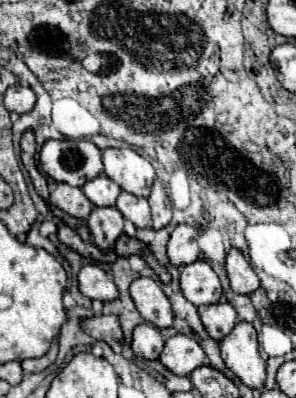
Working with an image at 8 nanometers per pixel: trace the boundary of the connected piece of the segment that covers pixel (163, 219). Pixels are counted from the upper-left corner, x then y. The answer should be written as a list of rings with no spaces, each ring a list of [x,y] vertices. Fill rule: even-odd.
[[[161,181],[153,183],[151,195],[149,195],[149,205],[151,205],[151,215],[153,215],[153,229],[163,229],[171,221],[171,211],[173,205],[165,193],[165,185]]]

